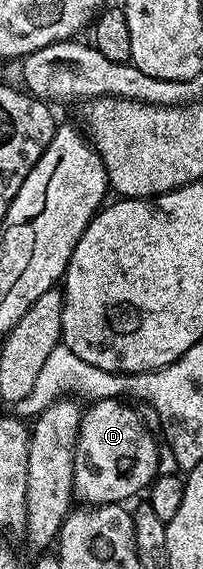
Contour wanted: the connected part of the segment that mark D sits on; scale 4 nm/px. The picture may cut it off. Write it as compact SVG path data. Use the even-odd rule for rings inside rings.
M100 397L83 409L83 418L79 424L79 438L75 444L75 462L73 463L73 487L75 497L84 506L117 505L127 503L130 497L146 490L159 473L158 451L160 442L156 434L145 427L136 410L126 405L126 400L114 397Z

